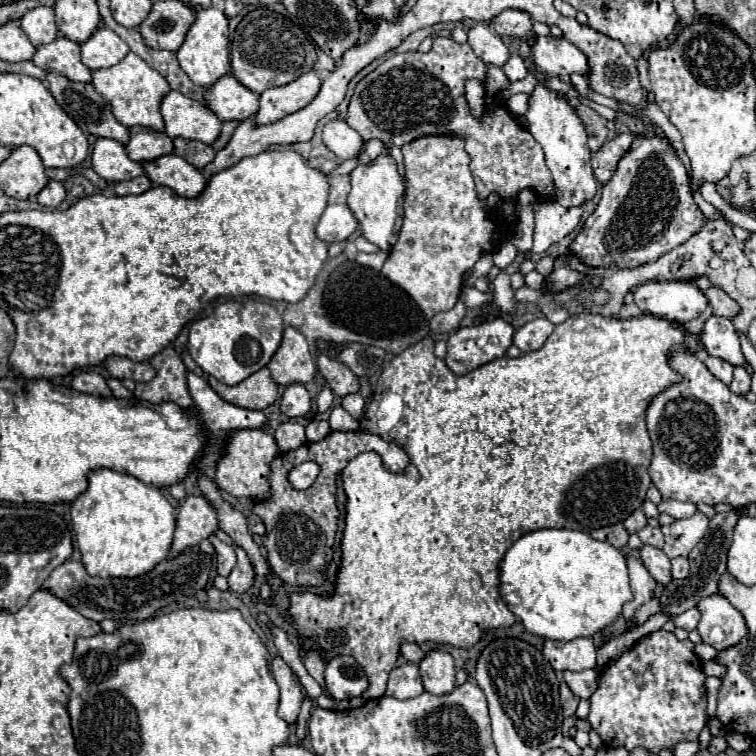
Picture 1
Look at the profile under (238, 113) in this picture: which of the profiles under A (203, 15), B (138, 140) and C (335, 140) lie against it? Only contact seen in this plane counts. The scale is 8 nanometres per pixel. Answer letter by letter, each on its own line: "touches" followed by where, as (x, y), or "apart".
A: touches (218, 79)
B: apart
C: apart

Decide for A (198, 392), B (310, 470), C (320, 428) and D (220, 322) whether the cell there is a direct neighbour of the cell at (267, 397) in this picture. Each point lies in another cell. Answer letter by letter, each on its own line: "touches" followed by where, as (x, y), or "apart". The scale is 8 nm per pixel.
A: touches (229, 401)
B: apart
C: apart
D: touches (239, 381)

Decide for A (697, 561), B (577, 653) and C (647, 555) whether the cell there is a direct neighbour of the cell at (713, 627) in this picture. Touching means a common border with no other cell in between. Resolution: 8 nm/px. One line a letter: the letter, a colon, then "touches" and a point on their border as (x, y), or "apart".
A: touches (705, 597)
B: apart
C: apart

